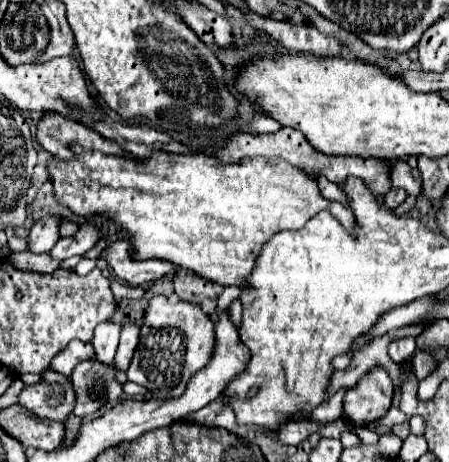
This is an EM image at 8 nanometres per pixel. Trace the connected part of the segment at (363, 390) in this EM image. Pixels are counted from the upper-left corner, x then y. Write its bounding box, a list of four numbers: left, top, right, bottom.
[344,369,394,425]

